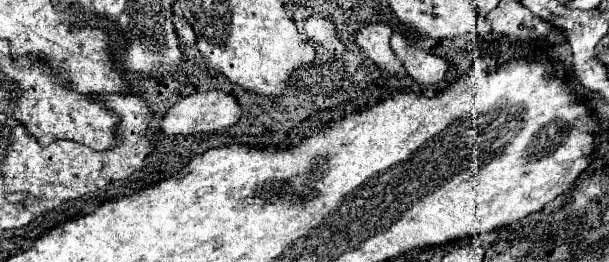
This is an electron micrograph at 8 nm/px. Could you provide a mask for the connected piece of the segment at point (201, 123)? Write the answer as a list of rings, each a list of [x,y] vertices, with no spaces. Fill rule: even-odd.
[[[198,91],[190,97],[184,97],[180,103],[176,103],[168,115],[160,121],[160,129],[166,137],[178,137],[178,135],[192,135],[200,131],[220,131],[230,125],[234,125],[242,115],[242,109],[234,95],[224,91]]]

